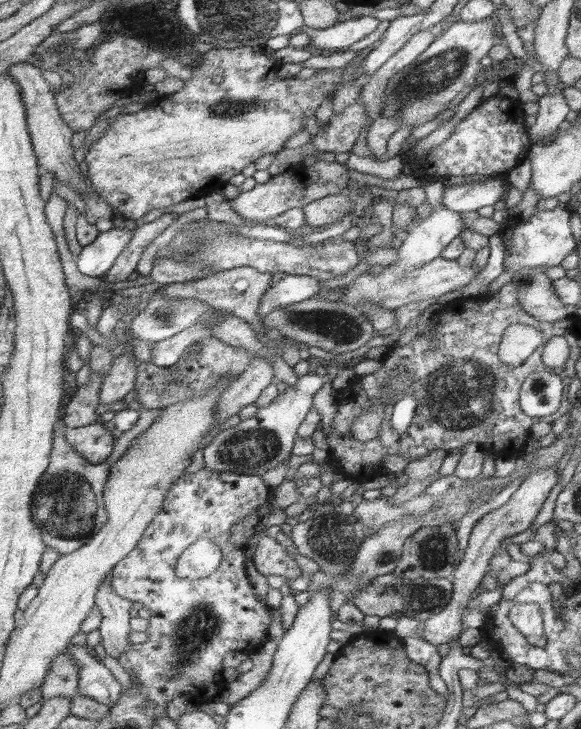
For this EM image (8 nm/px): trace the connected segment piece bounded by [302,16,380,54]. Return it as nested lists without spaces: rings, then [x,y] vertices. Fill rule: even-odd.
[[[356,17],[339,22],[326,29],[306,27],[302,32],[308,35],[310,47],[332,54],[348,51],[350,46],[377,30],[380,21],[376,17]]]

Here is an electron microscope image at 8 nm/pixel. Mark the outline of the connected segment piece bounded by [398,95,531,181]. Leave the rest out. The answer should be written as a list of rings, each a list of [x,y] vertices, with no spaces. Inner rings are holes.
[[[496,95],[481,102],[464,120],[460,120],[450,136],[422,156],[420,163],[416,164],[416,159],[413,160],[414,164],[409,162],[409,156],[414,156],[413,149],[418,141],[410,143],[407,149],[403,150],[404,142],[398,155],[406,158],[407,166],[413,168],[412,175],[425,181],[443,181],[448,176],[508,172],[514,166],[521,165],[529,153],[531,138],[528,138],[526,128],[526,115],[522,103],[519,100]]]

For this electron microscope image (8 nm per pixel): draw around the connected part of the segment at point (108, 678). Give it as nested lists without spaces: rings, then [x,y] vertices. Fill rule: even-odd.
[[[72,646],[68,655],[78,665],[78,693],[108,707],[115,705],[123,688],[110,670],[102,662],[90,656],[84,646]]]

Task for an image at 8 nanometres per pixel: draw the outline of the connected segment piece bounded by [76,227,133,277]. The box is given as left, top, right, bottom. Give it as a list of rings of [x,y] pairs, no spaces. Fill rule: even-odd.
[[[116,227],[106,232],[99,232],[98,237],[83,247],[77,255],[77,268],[85,276],[102,276],[114,266],[115,260],[124,252],[132,237],[131,230]]]

